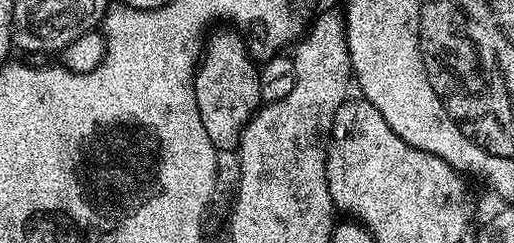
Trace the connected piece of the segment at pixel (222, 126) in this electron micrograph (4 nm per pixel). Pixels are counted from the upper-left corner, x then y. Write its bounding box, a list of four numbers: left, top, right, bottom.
[194,38,262,152]

